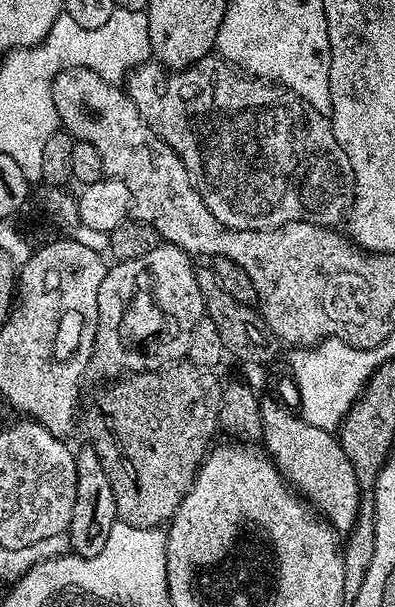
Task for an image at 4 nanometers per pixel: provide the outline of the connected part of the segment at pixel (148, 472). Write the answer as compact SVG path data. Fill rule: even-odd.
M180 360L159 370L143 370L139 374L120 377L104 385L107 387L92 400L81 422L87 425L90 445L94 446L101 460L105 476L109 476L118 521L150 530L170 523L195 473L199 471L199 465L216 441L223 395L223 382L217 375L215 370L206 370L194 366L192 362Z

